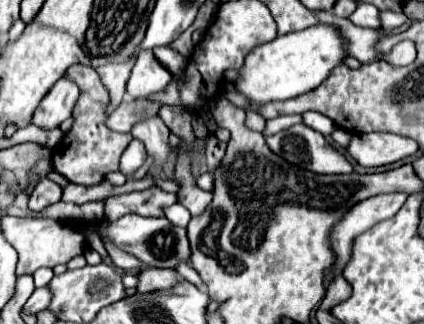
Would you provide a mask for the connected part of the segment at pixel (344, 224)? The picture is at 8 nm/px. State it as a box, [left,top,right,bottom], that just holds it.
[330,193,406,277]

